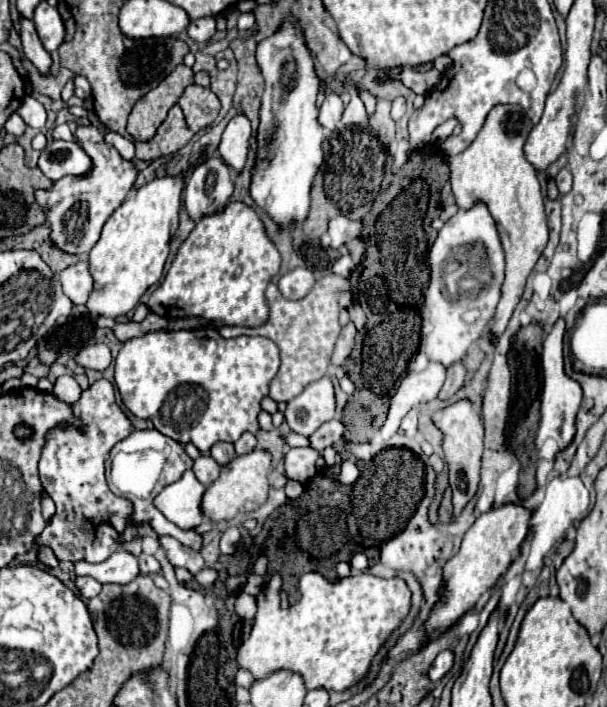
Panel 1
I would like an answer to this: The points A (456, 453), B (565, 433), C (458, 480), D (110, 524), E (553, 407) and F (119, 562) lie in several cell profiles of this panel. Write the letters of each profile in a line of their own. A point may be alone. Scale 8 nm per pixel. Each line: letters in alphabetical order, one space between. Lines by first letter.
A C
B E
D
F

